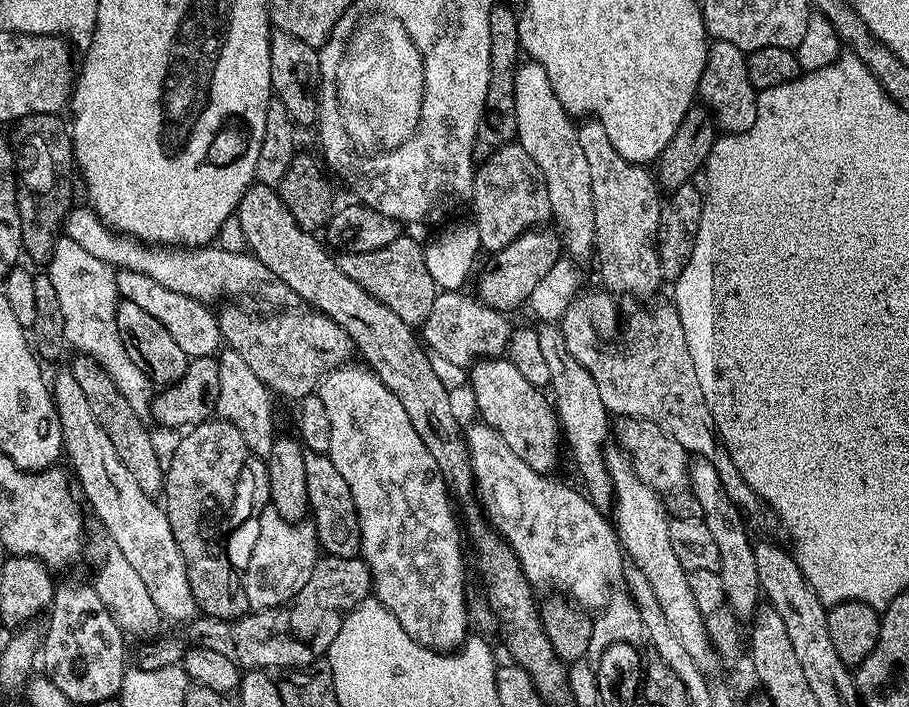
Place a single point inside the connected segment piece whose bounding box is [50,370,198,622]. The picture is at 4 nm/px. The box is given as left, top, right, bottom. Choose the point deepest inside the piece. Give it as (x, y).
(139, 527)

